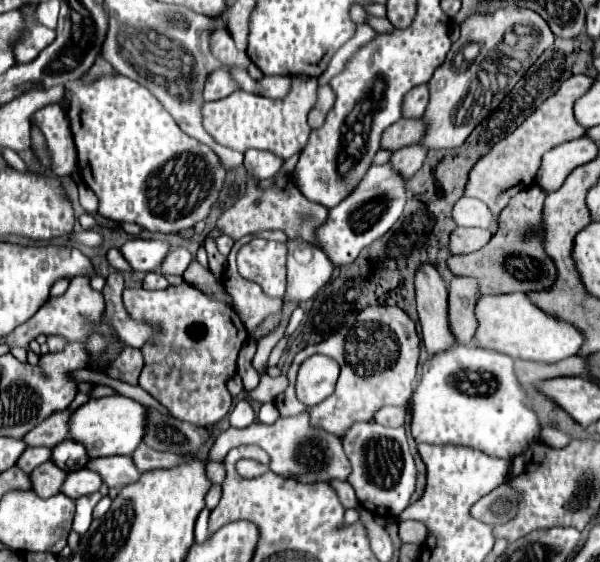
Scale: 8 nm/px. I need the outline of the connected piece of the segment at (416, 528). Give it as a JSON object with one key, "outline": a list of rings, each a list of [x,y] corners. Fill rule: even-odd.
{"outline":[[[402,521],[398,527],[400,527],[402,543],[422,545],[426,535],[428,535],[428,527],[422,521]]]}

